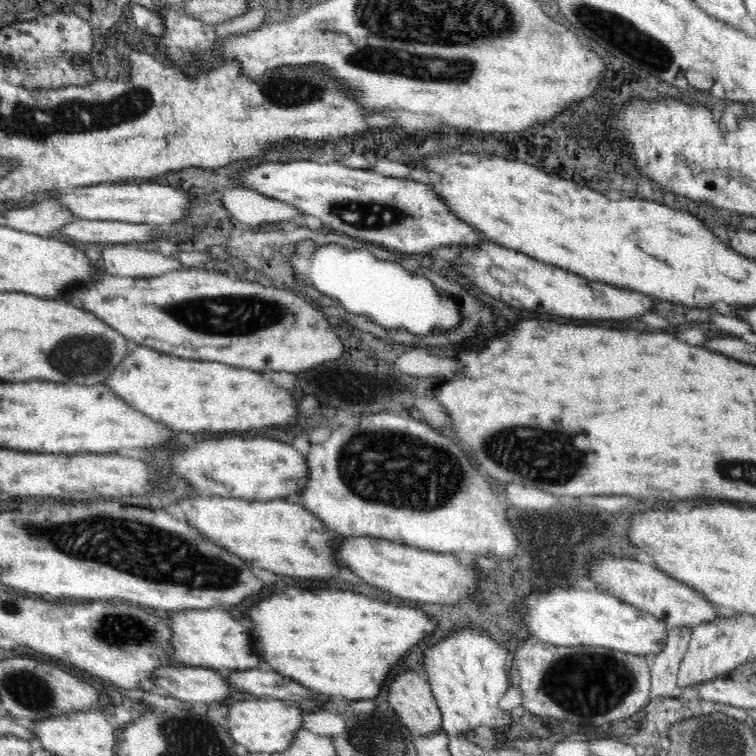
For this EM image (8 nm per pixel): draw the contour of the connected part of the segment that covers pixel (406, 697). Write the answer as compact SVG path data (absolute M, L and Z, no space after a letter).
M400 668L390 677L387 701L414 736L428 736L441 729L441 710L426 676Z

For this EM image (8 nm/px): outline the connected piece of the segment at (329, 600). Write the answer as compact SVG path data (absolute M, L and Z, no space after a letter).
M284 588L268 598L258 600L244 614L254 628L252 637L256 638L255 650L264 657L261 668L279 672L305 686L308 690L332 694L334 698L346 700L366 700L374 698L384 686L388 672L392 672L406 656L406 652L426 640L436 623L424 612L396 606L390 602L370 600L356 592L342 590L306 590L306 588Z

